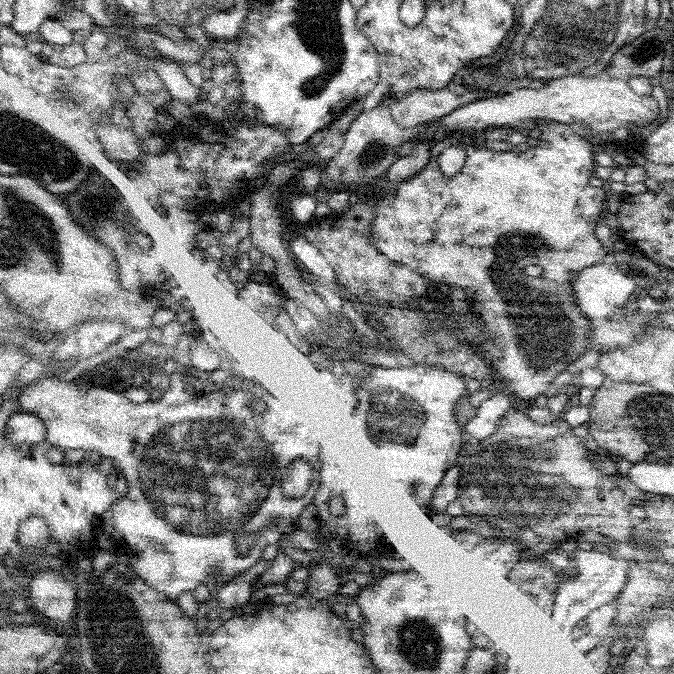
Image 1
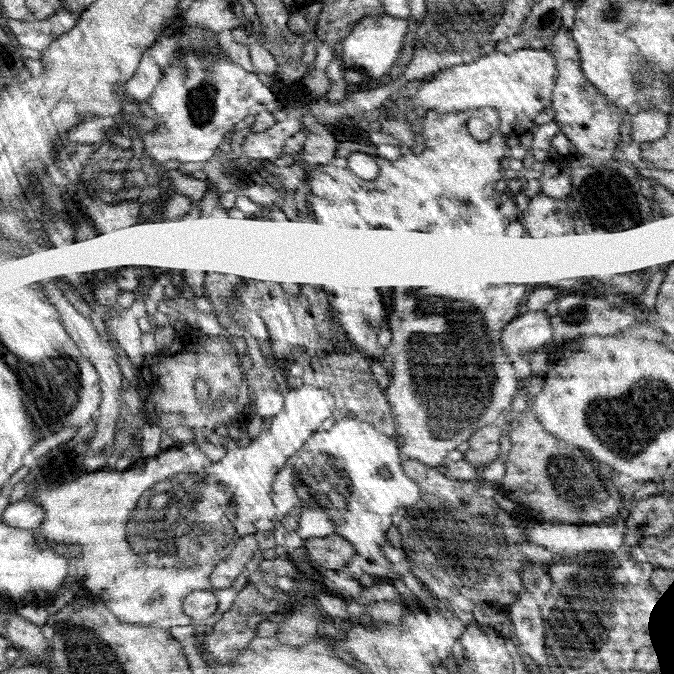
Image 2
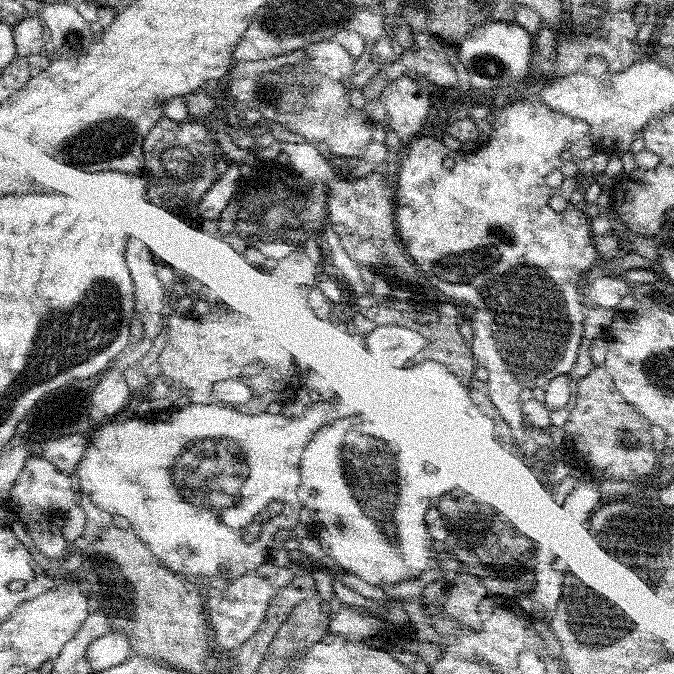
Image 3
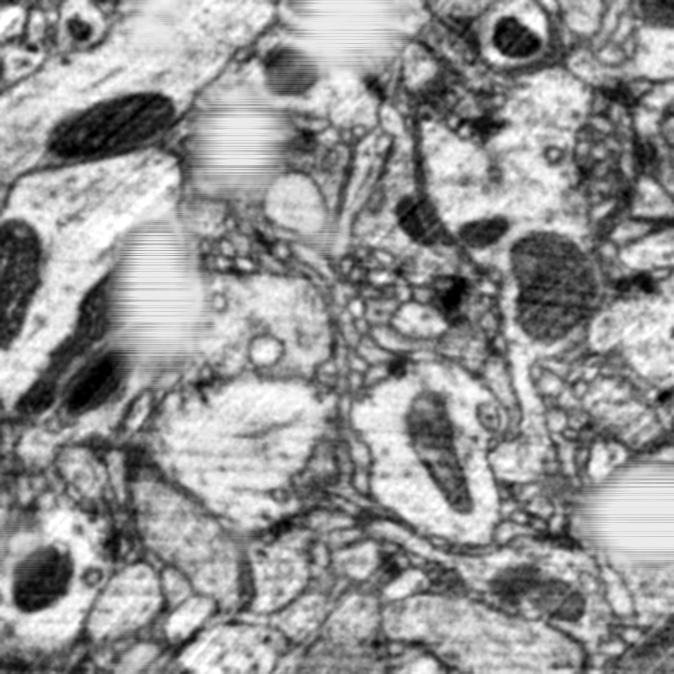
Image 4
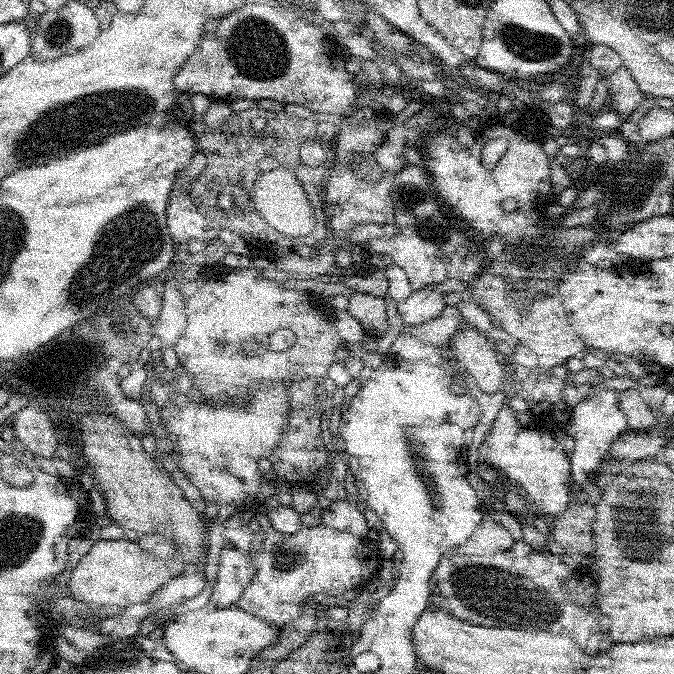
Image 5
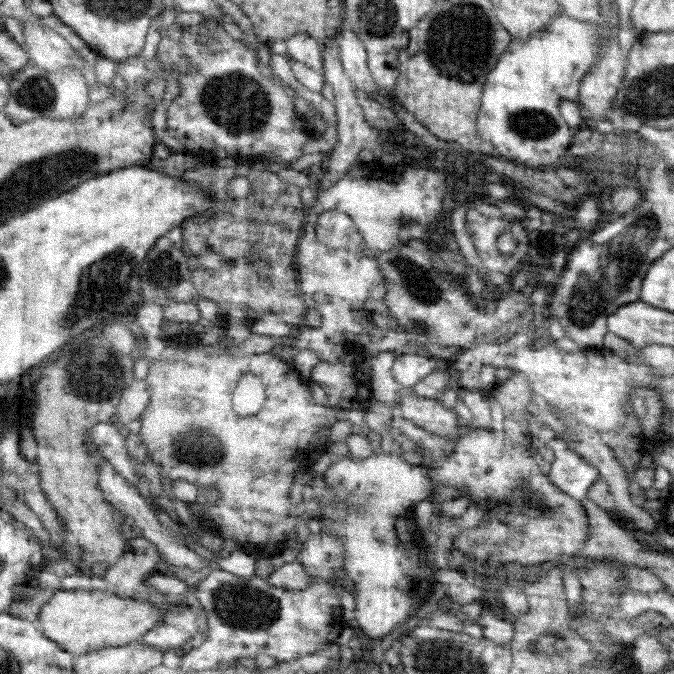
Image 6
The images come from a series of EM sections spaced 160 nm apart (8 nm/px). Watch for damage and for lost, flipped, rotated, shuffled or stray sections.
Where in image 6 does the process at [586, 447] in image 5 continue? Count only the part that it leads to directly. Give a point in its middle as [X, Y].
[571, 471]

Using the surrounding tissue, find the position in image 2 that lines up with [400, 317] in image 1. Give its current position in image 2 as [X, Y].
[322, 375]

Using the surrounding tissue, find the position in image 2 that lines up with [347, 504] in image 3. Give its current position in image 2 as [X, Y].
[316, 527]

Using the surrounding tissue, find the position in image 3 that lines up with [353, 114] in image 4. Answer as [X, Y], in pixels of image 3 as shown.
[335, 134]

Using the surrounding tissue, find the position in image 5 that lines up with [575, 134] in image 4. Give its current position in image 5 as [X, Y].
[565, 132]

